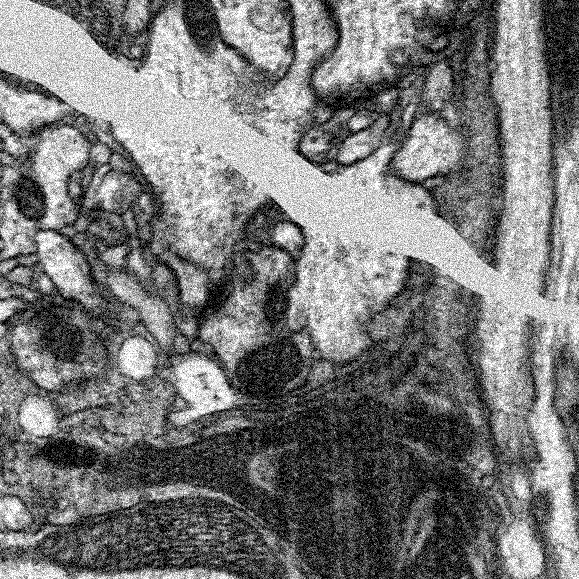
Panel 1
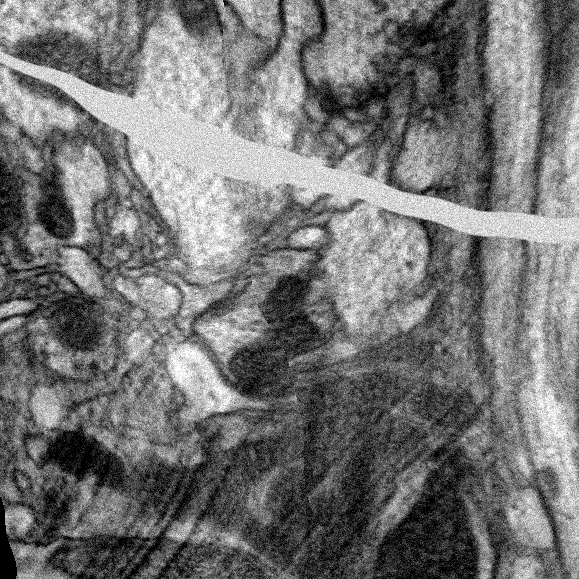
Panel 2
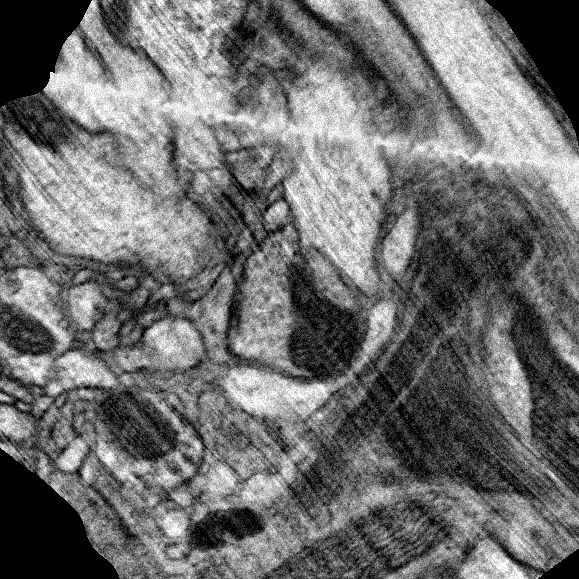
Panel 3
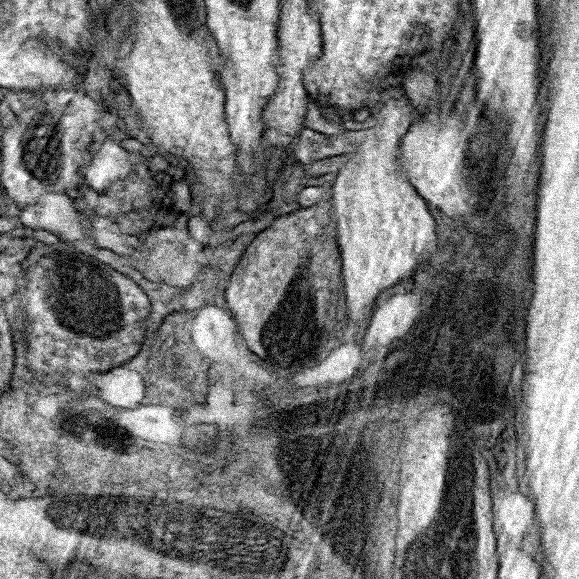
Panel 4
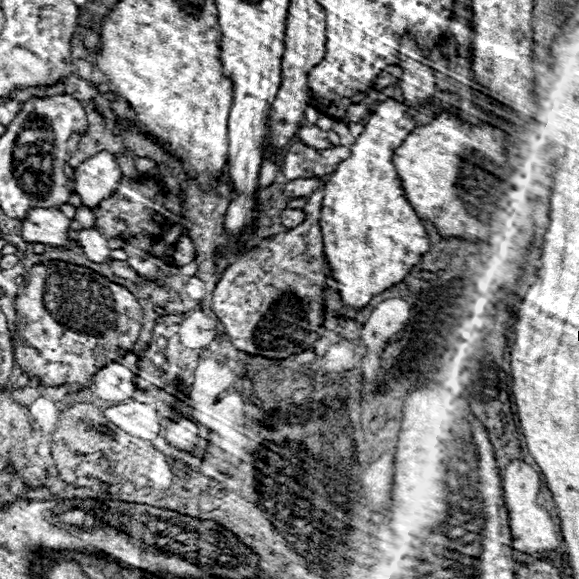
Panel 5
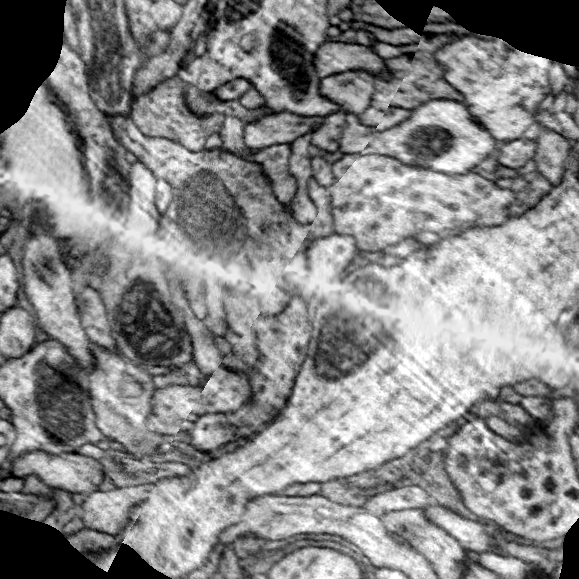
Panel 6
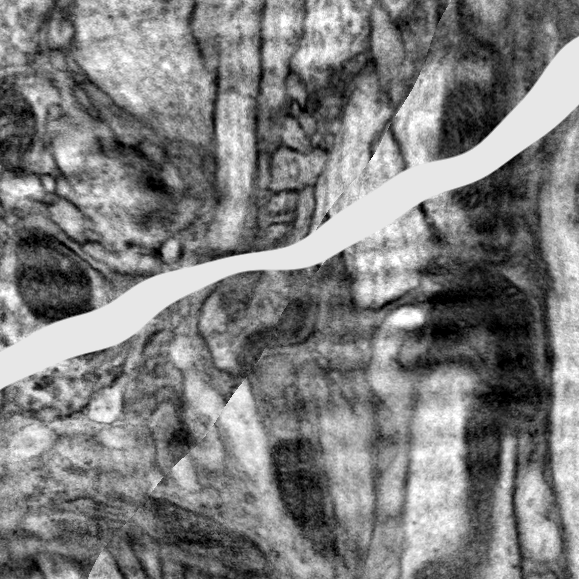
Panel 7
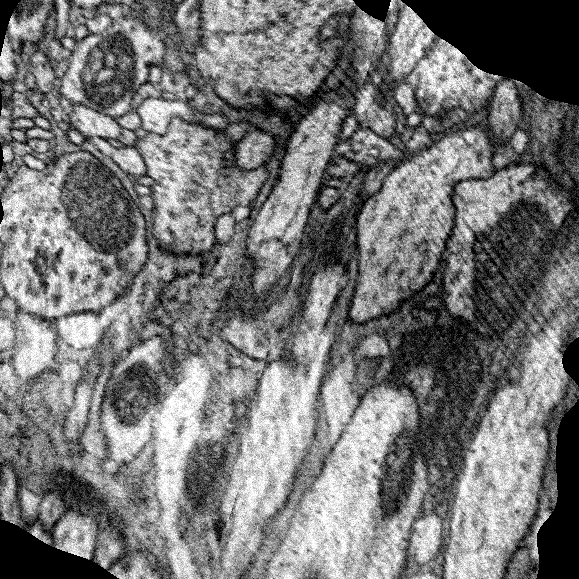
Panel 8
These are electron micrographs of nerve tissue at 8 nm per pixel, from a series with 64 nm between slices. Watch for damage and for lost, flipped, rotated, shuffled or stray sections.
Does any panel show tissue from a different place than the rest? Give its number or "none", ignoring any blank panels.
6

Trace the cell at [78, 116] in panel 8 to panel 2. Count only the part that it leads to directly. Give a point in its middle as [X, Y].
[75, 263]

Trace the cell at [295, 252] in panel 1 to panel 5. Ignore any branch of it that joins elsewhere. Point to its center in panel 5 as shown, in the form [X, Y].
[290, 218]

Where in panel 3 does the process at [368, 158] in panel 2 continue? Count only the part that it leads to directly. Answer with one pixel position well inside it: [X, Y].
[283, 162]

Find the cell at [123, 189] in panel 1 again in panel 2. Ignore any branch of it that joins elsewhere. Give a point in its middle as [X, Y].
[127, 227]

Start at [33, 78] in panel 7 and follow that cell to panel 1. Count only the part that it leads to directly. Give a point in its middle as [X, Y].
[34, 190]

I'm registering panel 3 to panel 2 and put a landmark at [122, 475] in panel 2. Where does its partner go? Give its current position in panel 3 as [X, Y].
[254, 518]

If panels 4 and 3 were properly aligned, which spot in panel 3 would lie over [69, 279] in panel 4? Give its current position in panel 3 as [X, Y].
[115, 417]

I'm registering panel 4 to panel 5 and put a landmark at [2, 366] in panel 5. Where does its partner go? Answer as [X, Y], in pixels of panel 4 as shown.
[4, 372]

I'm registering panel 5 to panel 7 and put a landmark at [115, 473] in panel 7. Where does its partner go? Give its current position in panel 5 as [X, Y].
[116, 455]

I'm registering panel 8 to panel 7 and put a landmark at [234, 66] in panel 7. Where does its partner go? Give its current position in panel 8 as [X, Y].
[344, 81]

